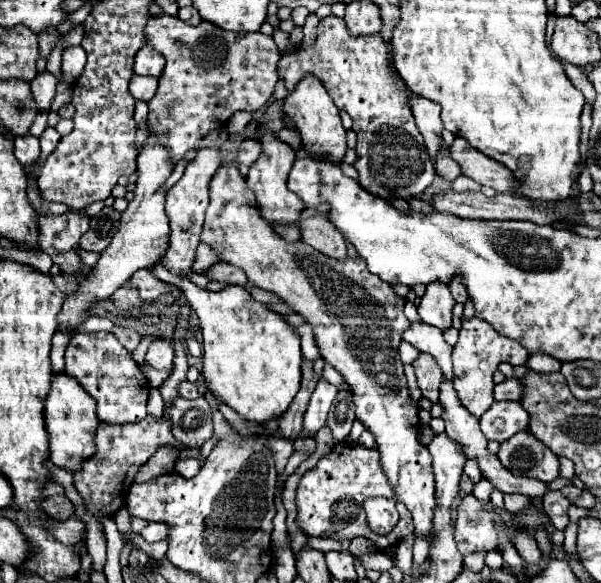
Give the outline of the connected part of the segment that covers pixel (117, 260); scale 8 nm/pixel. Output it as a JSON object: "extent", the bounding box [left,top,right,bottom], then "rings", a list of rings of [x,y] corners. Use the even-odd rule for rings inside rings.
{"extent":[57,130,173,334],"rings":[[[147,130],[147,144],[143,144],[139,156],[137,156],[137,184],[135,184],[135,198],[129,202],[127,210],[123,212],[119,232],[115,234],[113,242],[105,252],[101,252],[101,260],[97,266],[87,274],[85,282],[81,282],[79,290],[69,294],[63,302],[63,308],[57,316],[57,330],[67,328],[71,334],[75,334],[77,326],[87,318],[89,308],[103,298],[109,298],[117,288],[123,286],[127,278],[135,270],[147,268],[149,264],[157,262],[161,254],[167,250],[169,242],[169,218],[165,214],[165,182],[173,172],[173,164],[169,158],[169,150],[165,146],[157,144],[161,140],[161,134],[153,134],[153,130]]]}

